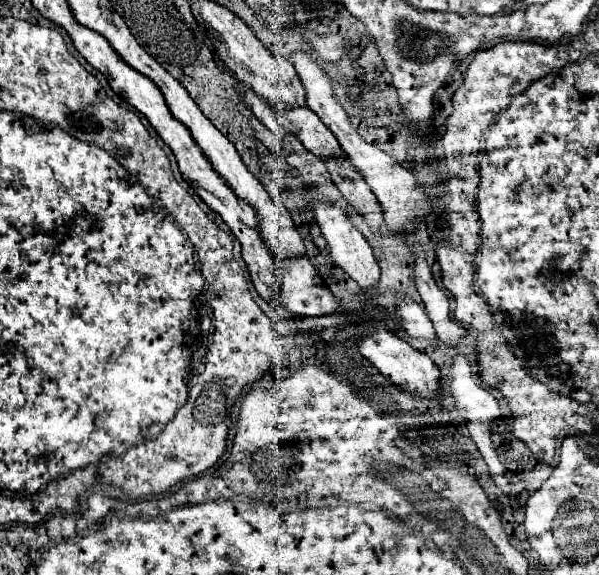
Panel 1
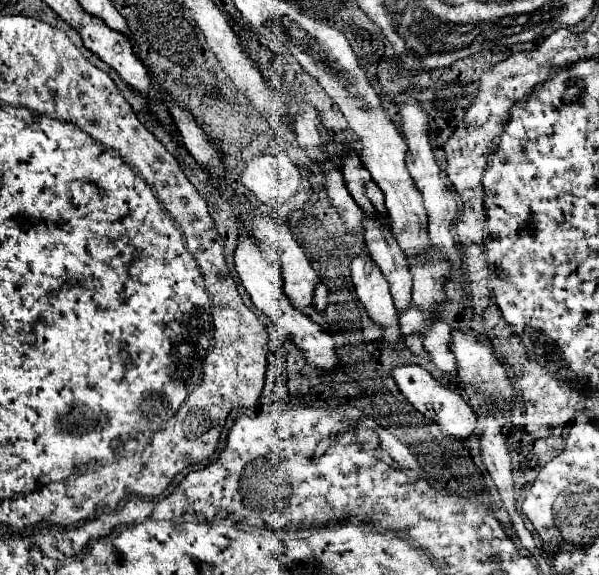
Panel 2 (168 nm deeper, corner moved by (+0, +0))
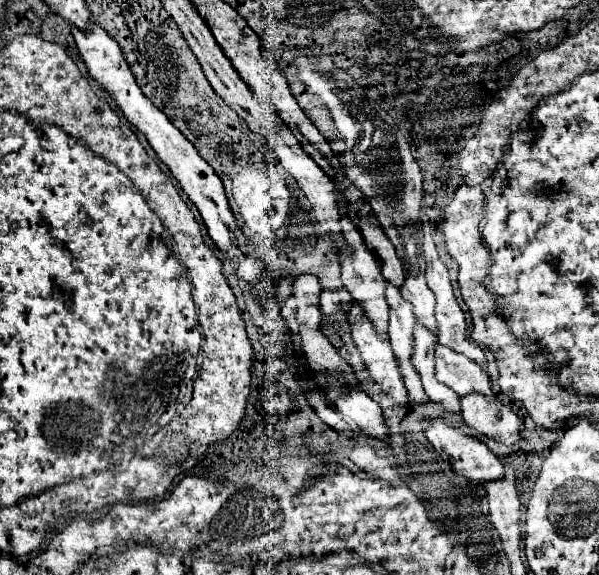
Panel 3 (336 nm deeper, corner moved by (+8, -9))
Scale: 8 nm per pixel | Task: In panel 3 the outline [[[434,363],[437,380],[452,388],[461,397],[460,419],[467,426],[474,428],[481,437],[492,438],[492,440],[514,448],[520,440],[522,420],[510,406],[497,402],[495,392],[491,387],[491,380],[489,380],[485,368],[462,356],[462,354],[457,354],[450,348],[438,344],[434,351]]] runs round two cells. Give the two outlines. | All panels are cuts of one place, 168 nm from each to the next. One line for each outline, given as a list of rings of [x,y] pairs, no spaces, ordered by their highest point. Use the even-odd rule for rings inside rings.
[[[438,344],[434,351],[434,363],[437,380],[452,388],[460,397],[476,393],[497,402],[488,373],[479,364]]]
[[[468,394],[461,397],[461,414],[460,419],[474,428],[481,437],[492,438],[497,442],[502,442],[510,448],[514,448],[519,442],[520,432],[522,427],[522,420],[510,406],[505,406],[499,402],[489,401],[481,394]]]

